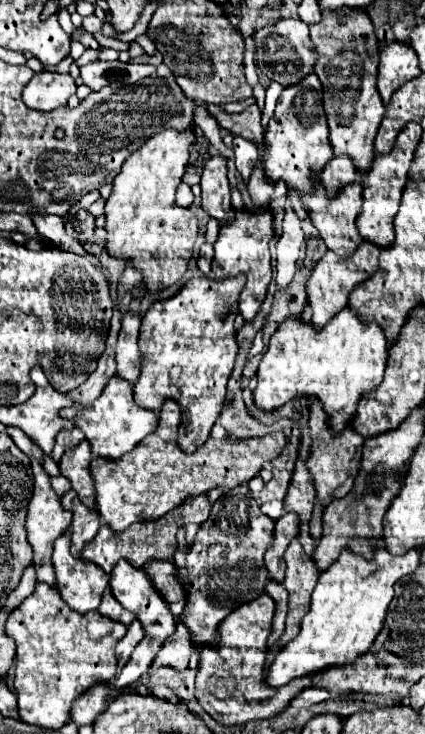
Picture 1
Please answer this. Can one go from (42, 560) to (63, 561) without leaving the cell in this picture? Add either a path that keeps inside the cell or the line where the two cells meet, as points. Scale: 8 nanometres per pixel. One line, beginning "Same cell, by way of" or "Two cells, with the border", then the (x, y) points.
Two cells, with the border (57, 587), (55, 568), (54, 563), (52, 562), (54, 544), (60, 536), (63, 536), (67, 531), (69, 531)

